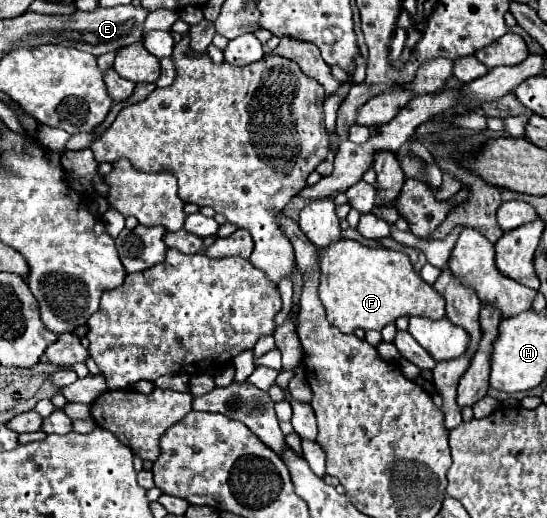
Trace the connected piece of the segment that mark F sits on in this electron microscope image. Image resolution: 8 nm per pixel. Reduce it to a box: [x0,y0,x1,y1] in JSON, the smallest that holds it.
[319,238,445,334]

